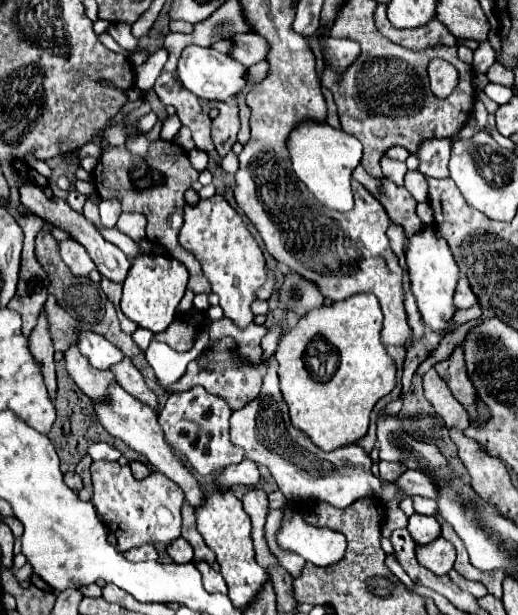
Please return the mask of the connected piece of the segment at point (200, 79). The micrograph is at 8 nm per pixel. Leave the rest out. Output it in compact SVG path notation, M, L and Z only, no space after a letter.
M189 46L179 58L177 76L183 82L187 90L191 90L201 100L229 100L237 94L245 92L249 88L247 84L247 66L237 62L233 56L221 54L213 48L201 48L201 46Z

